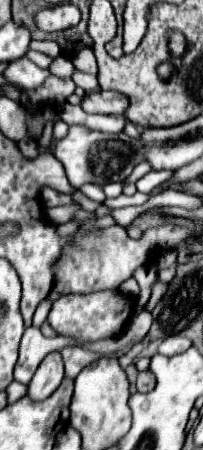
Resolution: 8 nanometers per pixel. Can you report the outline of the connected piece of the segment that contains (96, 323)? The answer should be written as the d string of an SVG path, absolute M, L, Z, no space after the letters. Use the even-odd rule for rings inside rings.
M104 290L104 292L92 292L92 294L66 294L52 304L47 322L50 322L54 330L58 330L58 334L74 336L84 342L94 342L94 340L118 336L120 330L130 320L132 308L134 308L132 296L120 294L118 290Z

